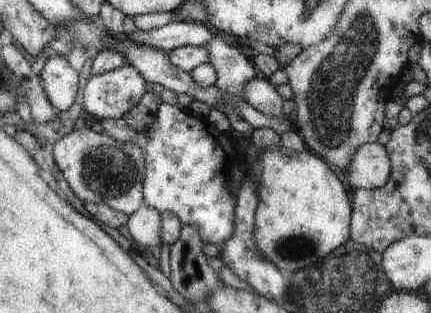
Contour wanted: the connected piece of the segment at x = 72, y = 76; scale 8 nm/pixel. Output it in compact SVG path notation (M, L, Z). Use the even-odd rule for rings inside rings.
M64 55L46 60L41 70L41 83L50 103L60 111L71 108L80 84L80 73L74 69Z

